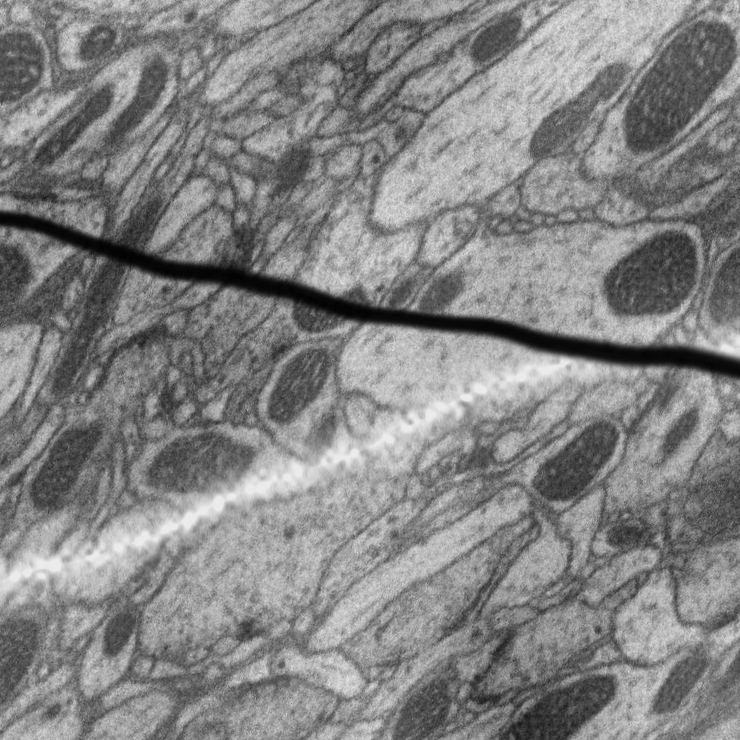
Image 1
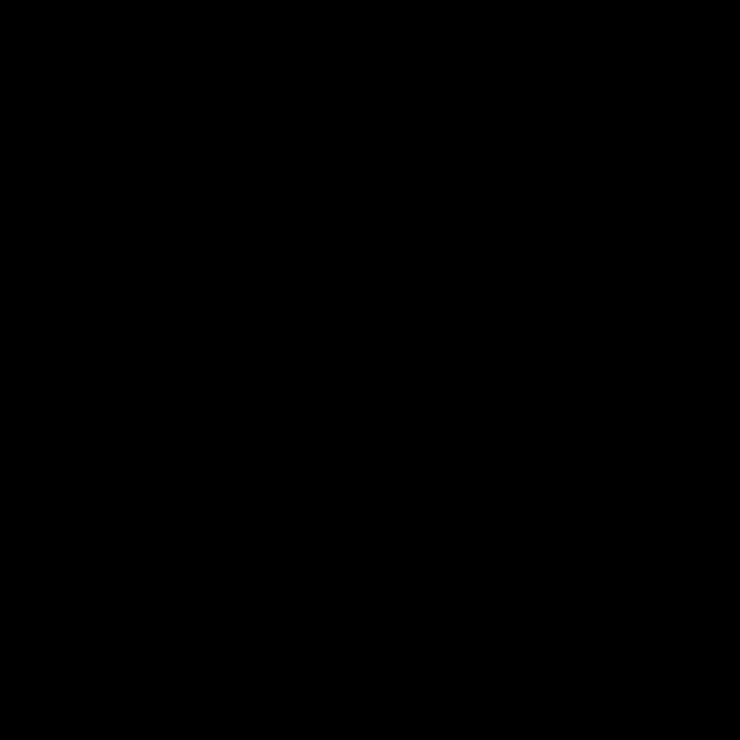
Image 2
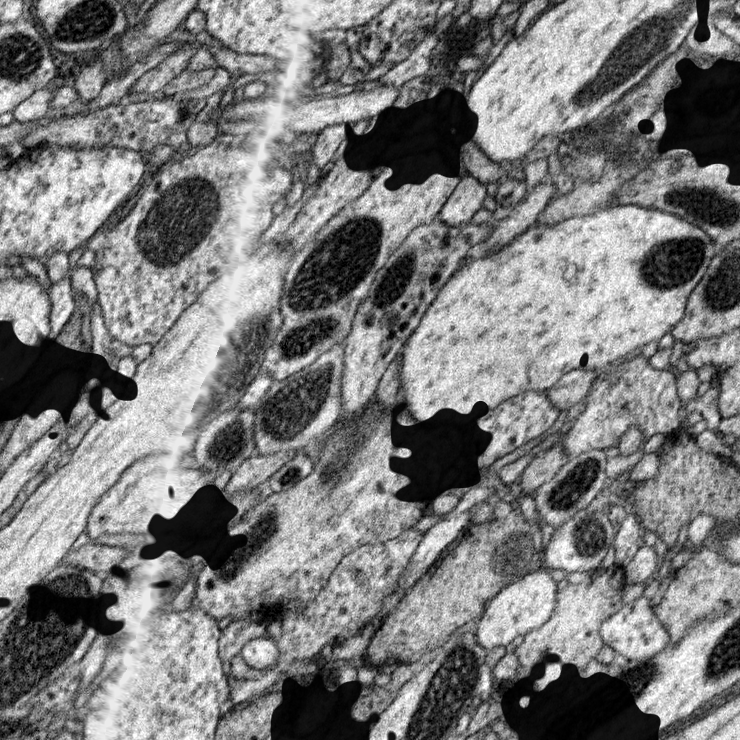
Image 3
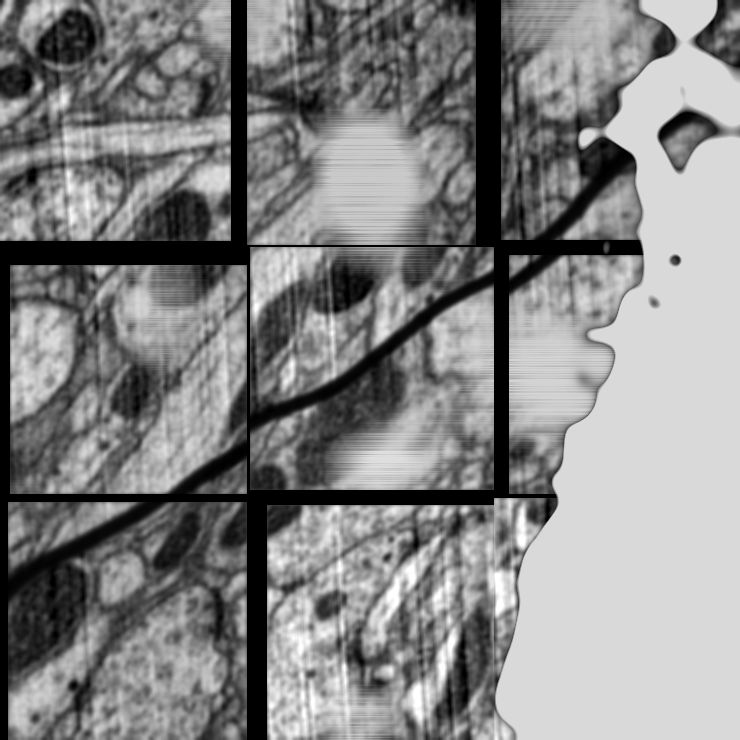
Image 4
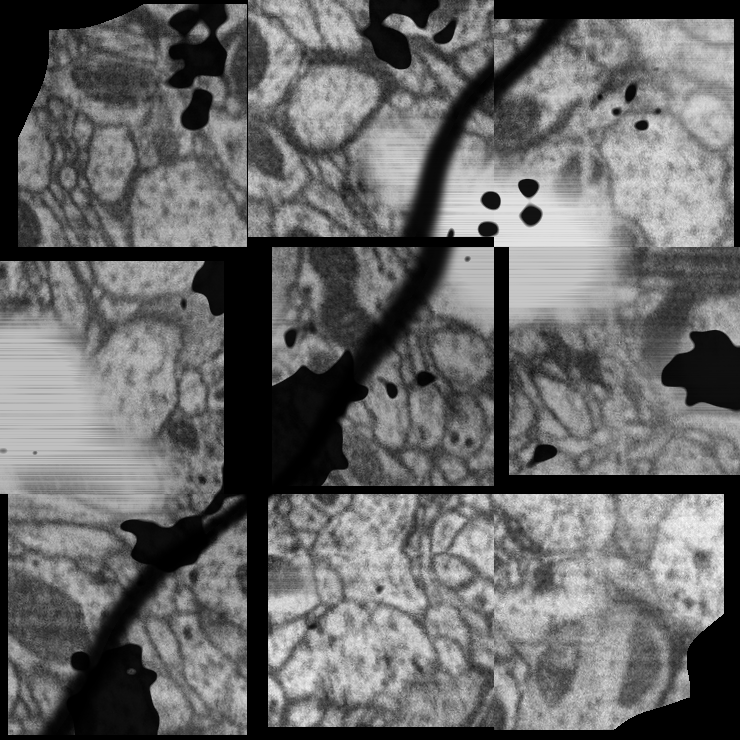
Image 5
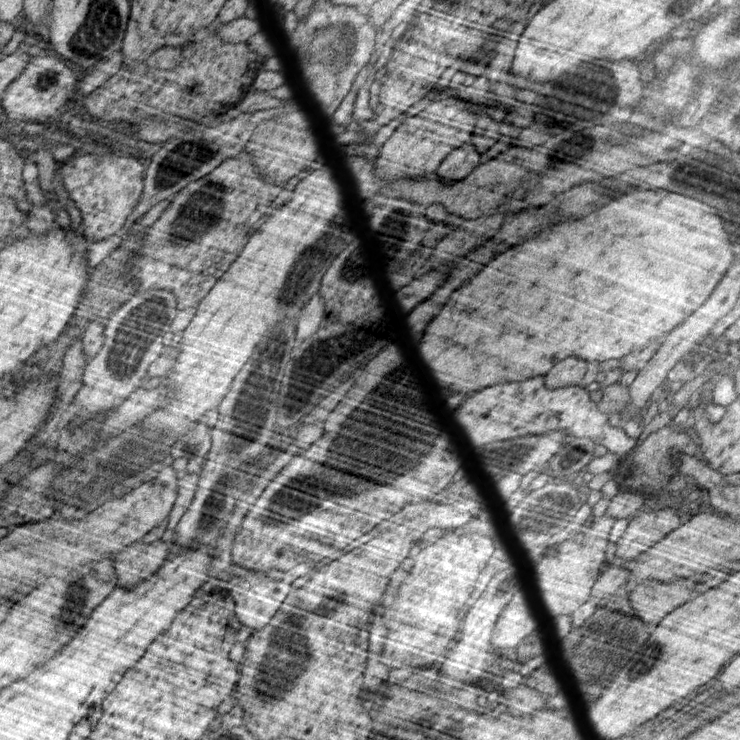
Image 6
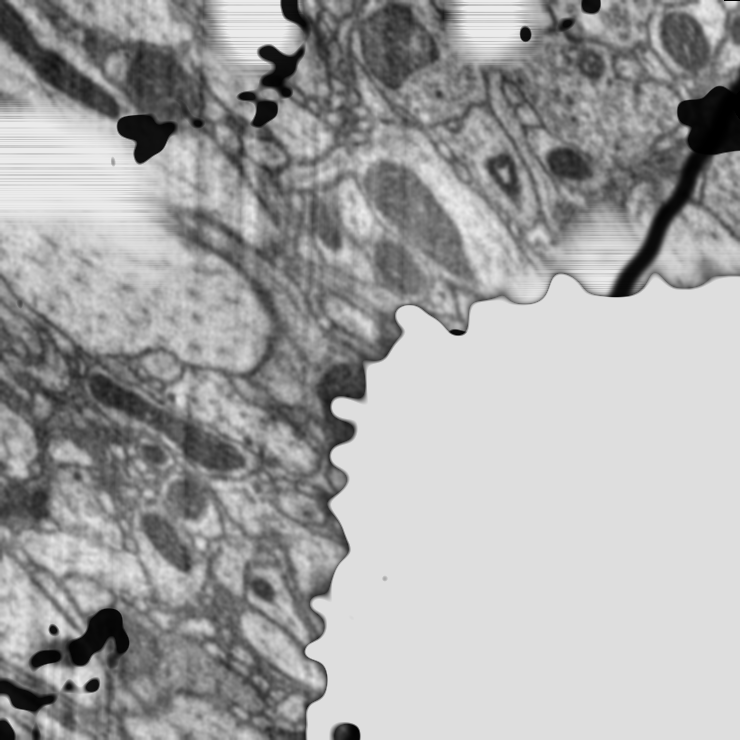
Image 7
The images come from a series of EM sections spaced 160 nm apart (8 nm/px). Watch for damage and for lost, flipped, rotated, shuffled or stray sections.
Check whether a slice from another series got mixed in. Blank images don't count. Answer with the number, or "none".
5

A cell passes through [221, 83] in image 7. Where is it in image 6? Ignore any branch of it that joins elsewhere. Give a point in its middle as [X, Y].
[411, 153]

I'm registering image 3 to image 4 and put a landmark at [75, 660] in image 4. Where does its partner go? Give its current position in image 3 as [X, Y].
[85, 661]

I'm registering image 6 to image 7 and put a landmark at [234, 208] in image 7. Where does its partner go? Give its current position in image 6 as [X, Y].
[495, 212]

